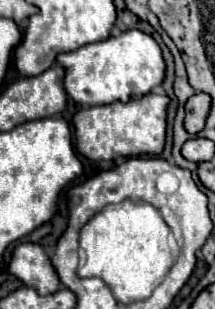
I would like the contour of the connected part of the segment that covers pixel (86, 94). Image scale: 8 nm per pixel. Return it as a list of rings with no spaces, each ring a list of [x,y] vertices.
[[[126,30],[102,42],[86,44],[74,52],[58,56],[58,62],[66,68],[64,89],[67,96],[78,104],[96,106],[112,102],[128,102],[152,92],[160,86],[166,74],[164,58],[156,40],[140,30]]]

